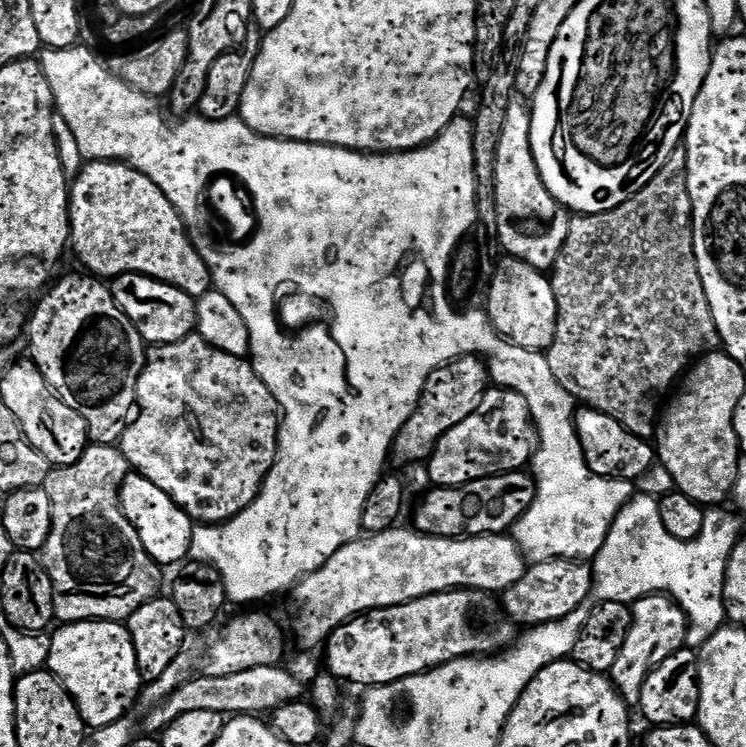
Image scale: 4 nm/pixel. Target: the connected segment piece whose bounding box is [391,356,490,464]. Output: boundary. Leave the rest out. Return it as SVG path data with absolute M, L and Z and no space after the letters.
M464 356L461 360L451 360L448 364L438 366L438 370L434 370L430 378L426 378L426 386L414 414L396 435L396 440L392 443L391 459L400 464L427 461L442 434L446 434L446 430L454 430L458 422L466 422L466 418L470 418L474 410L478 410L489 387L488 366L479 356Z

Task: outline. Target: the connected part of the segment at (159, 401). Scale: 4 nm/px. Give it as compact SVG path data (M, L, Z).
M199 334L190 335L185 340L179 340L173 344L157 344L149 347L146 352L144 369L138 378L136 402L138 411L131 423L125 427L124 436L118 447L124 457L128 459L129 465L139 475L154 482L154 486L158 486L158 490L167 494L185 514L192 517L193 521L202 524L223 524L226 520L233 520L242 510L246 510L246 506L250 506L254 502L254 498L262 490L264 479L268 477L270 470L276 464L276 450L280 446L282 413L280 407L276 405L274 394L270 394L266 382L262 382L262 378L258 378L258 374L245 357L222 354L222 350L210 346Z

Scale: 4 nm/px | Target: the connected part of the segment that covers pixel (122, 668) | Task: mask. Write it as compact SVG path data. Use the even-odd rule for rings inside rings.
M112 618L73 620L61 625L50 642L47 671L55 675L72 696L89 729L125 719L142 691L138 658L127 627L123 623L115 624Z

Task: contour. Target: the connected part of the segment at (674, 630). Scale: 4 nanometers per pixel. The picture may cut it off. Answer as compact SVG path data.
M657 594L643 596L631 605L632 624L630 633L626 636L626 643L614 662L610 678L615 684L620 696L629 704L637 707L641 698L642 686L648 674L668 657L672 657L687 643L688 619L686 614L670 596Z

